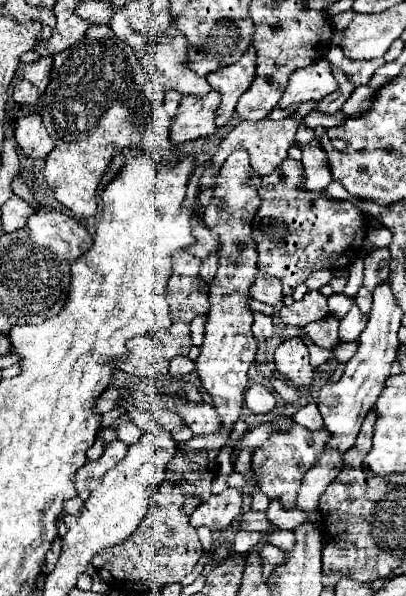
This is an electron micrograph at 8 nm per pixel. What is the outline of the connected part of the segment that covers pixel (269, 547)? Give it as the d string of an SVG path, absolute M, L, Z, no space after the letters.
M265 544L261 548L261 558L263 558L263 576L268 578L273 570L273 566L279 566L287 560L287 552L283 552L281 548L273 546L273 544Z

